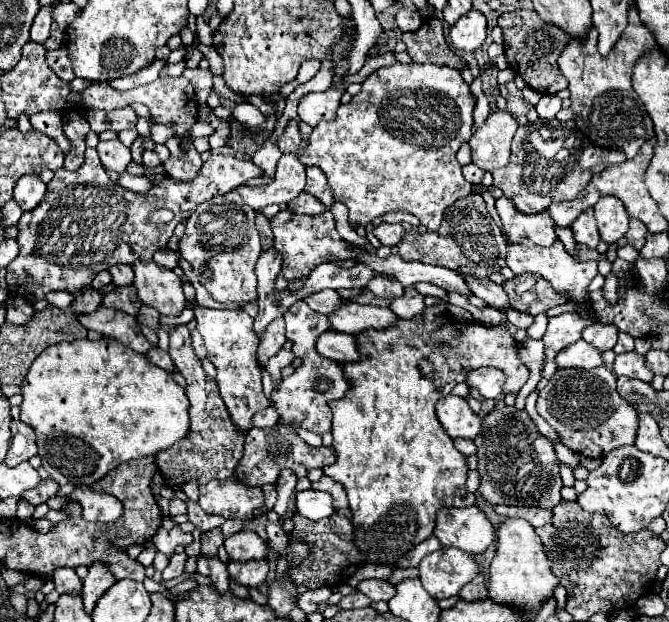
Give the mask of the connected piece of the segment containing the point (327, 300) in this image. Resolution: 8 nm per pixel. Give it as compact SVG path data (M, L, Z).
M332 289L318 291L318 293L310 295L310 297L306 297L304 301L306 301L314 311L318 311L318 313L322 313L322 315L330 315L330 313L334 313L338 307L342 307L344 303L348 303L348 299L340 297L340 295L338 295L336 291L332 291Z

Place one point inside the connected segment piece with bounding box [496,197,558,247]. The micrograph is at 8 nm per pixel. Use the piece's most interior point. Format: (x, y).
(539, 229)

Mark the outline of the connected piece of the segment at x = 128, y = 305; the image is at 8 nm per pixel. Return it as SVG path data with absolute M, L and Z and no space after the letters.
M128 285L128 287L116 287L114 291L106 293L102 305L108 307L108 309L124 311L128 315L138 315L138 311L142 307L142 301L138 299L136 287L134 285Z

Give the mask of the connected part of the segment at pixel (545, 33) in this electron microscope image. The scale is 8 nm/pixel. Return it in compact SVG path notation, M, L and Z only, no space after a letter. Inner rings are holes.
M526 9L502 13L498 17L498 25L504 31L504 49L506 49L506 59L510 63L510 69L516 75L520 75L528 87L532 87L534 91L542 95L554 95L568 87L568 81L556 63L560 53L564 51L564 47L570 41L568 33L564 33L562 29L558 29L552 23L542 21L536 15L536 11L526 11Z

